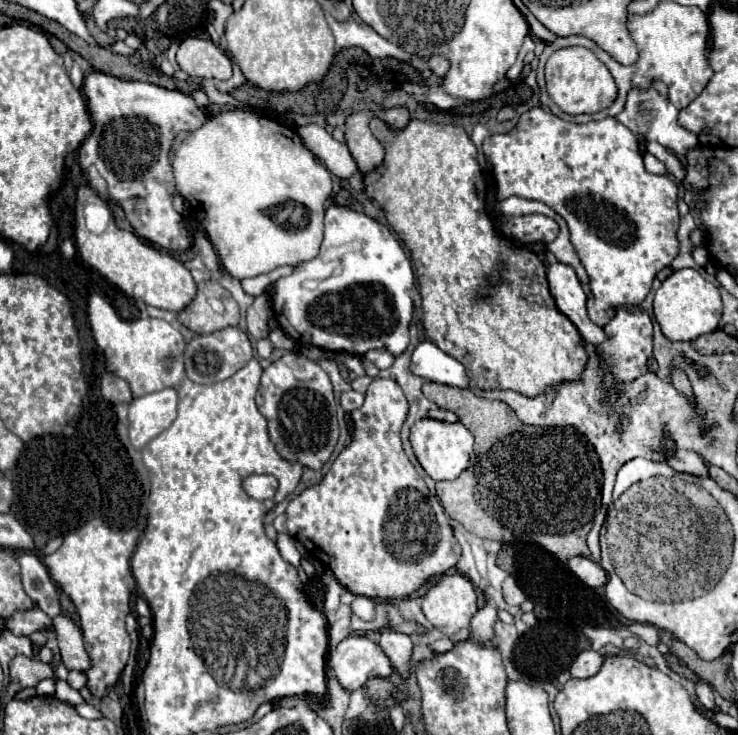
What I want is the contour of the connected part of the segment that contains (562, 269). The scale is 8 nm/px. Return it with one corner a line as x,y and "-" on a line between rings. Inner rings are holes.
554,263
548,267
548,285
558,311
576,325
584,343
588,347
600,347
606,341
606,333
588,317
588,297
576,277
576,271
566,263

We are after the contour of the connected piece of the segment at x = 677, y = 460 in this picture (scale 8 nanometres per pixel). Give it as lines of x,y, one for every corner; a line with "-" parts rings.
674,451
674,457
662,453
664,463
668,463
674,471
682,471
682,473
692,473
692,475
700,475
706,477
706,465
704,461
694,453
694,451

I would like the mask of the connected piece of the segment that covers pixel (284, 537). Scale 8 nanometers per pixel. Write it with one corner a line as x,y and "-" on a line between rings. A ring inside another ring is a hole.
278,533
276,545
278,545
282,557
284,557
288,563
292,563
294,567
300,565
300,551
296,549
296,543
294,543
294,539
292,539
288,533

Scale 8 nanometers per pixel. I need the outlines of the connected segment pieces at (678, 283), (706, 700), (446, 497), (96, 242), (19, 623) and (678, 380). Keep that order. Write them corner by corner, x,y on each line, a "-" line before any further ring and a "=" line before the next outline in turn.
710,261
704,271
684,267
674,271
654,297
654,313
662,327
662,333
670,341
694,341
704,333
710,333
718,327
722,315
722,297
720,289
708,279
708,275
716,273
716,265
=
698,681
696,683
696,695
698,695
700,703
706,709
714,709
714,691
712,691
712,687
706,681
=
426,381
422,387
424,397
438,407
450,409
458,415
472,435
476,437
476,459
454,481
438,481
436,495
440,497
446,513
464,525
466,531
482,537
496,539
500,543
524,541
534,543
556,555
558,559
572,559
574,555
590,557
586,547
586,535
592,529
596,511
600,509
600,481
602,467
600,457
592,451
592,445
574,427
532,427
520,423
516,413
502,401
490,401
474,395
470,389
458,389
=
84,185
76,191
76,247
82,259
90,267
94,267
100,275
104,275
110,283
118,285
128,297
142,299
146,305
166,309
172,313
182,311
196,295
196,283
190,271
184,267
184,263
174,259
168,251
148,245
138,235
120,229
114,221
110,221
106,231
100,235
88,231
84,219
84,207
88,203
104,203
104,201
96,195
96,191
=
34,607
34,609
28,609
28,611
16,611
4,623
6,623
6,627
14,635
30,635
34,631
48,629
52,621
50,621
50,617
44,611
40,611
38,607
=
674,371
674,373
672,373
672,385
674,385
674,387
676,387
676,389
690,401
692,407
696,407
696,397
694,397
694,393
692,393
692,385
690,385
686,373
682,373
682,371

